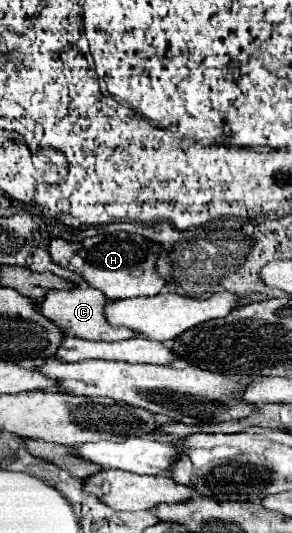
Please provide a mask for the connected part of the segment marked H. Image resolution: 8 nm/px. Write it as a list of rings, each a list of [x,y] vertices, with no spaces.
[[[112,232],[106,236],[92,236],[88,238],[86,254],[82,242],[68,242],[58,238],[50,242],[50,254],[56,264],[70,272],[82,274],[92,288],[102,290],[110,300],[154,296],[166,286],[166,280],[156,272],[156,262],[162,254],[162,246],[140,234]]]

